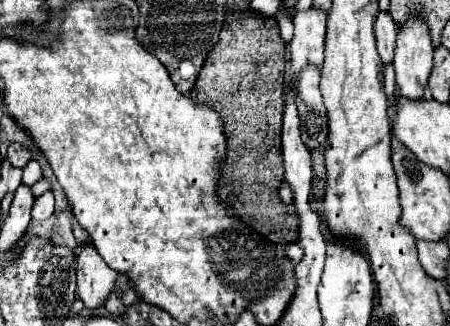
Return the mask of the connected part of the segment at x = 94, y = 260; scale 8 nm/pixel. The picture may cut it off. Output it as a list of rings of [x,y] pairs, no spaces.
[[[93,245],[81,247],[77,257],[77,297],[87,309],[105,305],[119,273],[113,271],[97,253]]]

